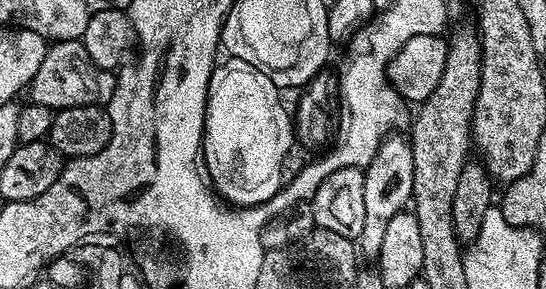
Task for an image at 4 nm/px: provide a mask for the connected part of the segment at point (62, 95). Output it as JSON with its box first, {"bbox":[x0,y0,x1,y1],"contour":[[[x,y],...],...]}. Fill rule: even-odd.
{"bbox":[30,40,116,110],"contour":[[[57,40],[49,47],[38,74],[34,74],[30,85],[31,103],[41,104],[53,110],[70,106],[106,106],[116,89],[116,76],[111,71],[100,69],[90,58],[86,46],[80,40]]]}

